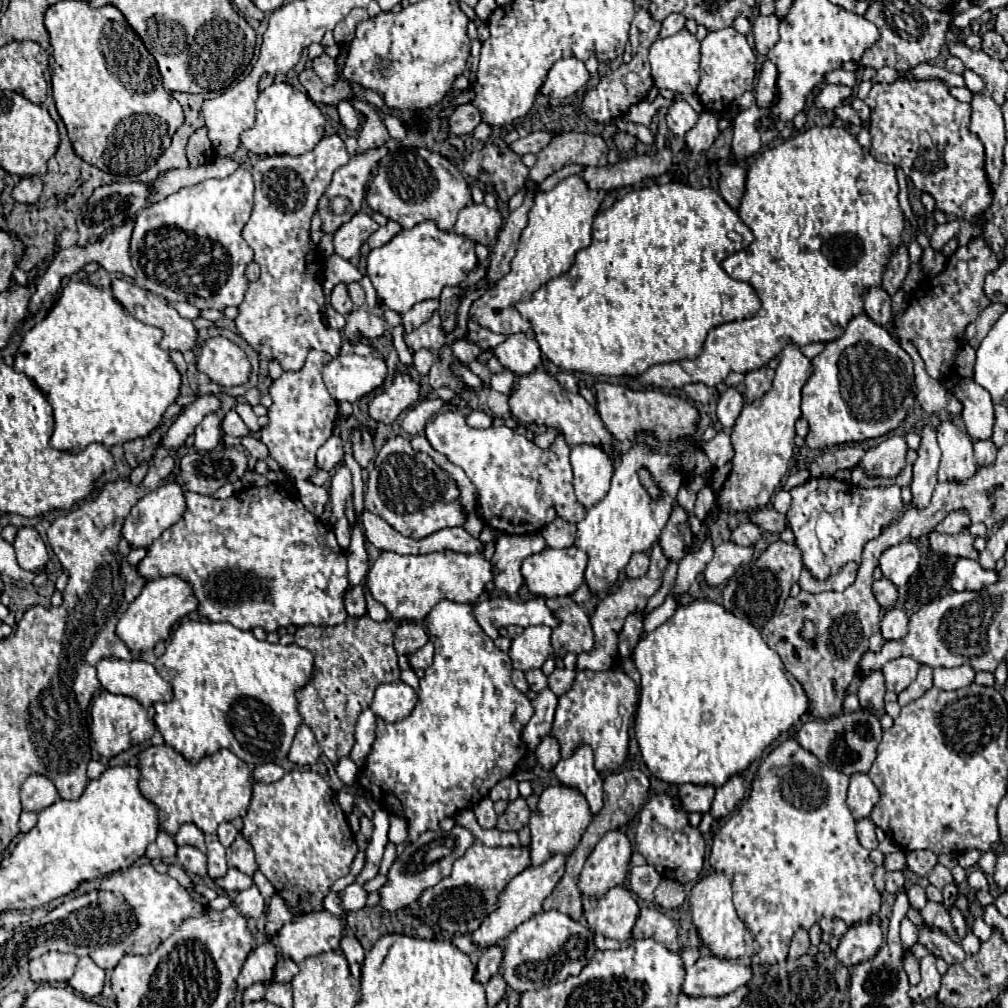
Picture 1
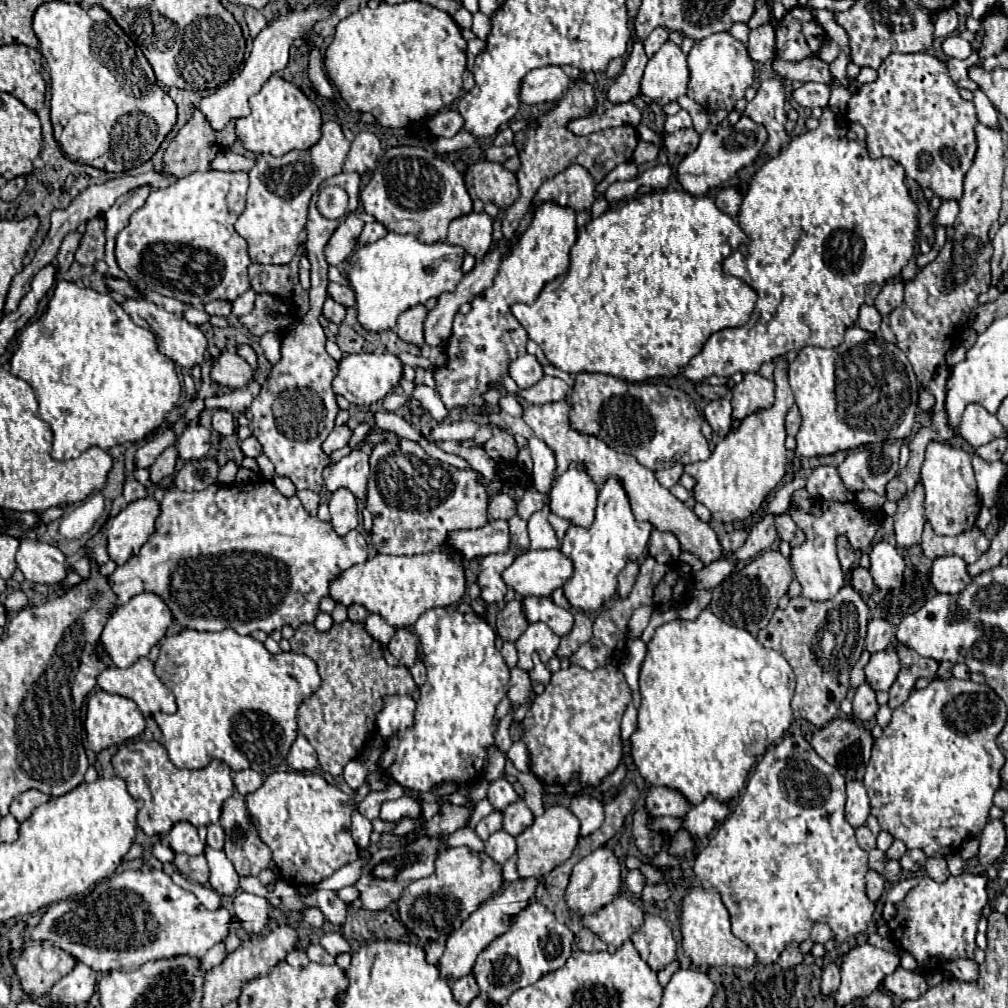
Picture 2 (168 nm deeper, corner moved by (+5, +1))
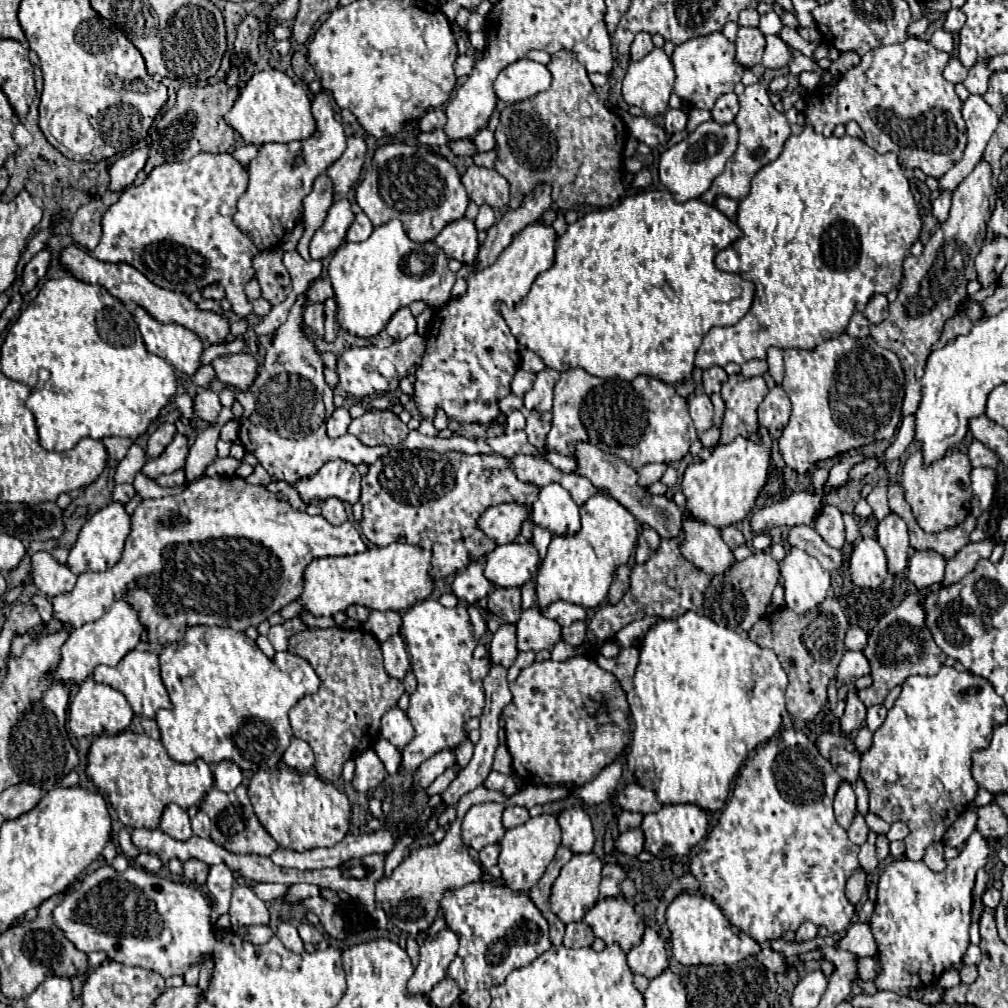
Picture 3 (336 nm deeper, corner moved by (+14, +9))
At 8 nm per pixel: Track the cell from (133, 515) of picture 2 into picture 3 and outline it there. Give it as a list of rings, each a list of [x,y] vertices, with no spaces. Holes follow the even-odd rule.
[[[112,501],[110,505],[98,509],[82,527],[78,541],[74,543],[70,557],[68,557],[68,567],[80,575],[84,571],[104,571],[108,567],[112,567],[124,551],[124,543],[126,537],[130,535],[130,515],[126,513],[126,505],[120,501]]]

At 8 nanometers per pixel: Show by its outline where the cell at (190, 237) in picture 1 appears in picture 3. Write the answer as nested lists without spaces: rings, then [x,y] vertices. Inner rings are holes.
[[[200,153],[190,161],[164,163],[156,167],[142,185],[128,187],[120,199],[108,207],[102,217],[104,235],[94,249],[94,257],[104,263],[128,263],[152,283],[168,291],[190,293],[212,283],[222,283],[226,297],[232,303],[232,311],[236,315],[248,315],[252,313],[252,305],[244,295],[244,283],[254,277],[252,257],[258,255],[258,249],[236,225],[232,225],[236,201],[246,191],[246,183],[246,169],[232,159],[230,153]]]

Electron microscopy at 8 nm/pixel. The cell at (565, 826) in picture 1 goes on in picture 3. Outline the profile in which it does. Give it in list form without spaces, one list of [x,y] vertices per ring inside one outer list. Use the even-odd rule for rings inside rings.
[[[548,813],[530,817],[524,825],[508,829],[500,841],[500,859],[498,859],[504,883],[512,891],[530,891],[544,875],[548,863],[554,859],[558,845],[560,845],[560,825],[558,819]]]

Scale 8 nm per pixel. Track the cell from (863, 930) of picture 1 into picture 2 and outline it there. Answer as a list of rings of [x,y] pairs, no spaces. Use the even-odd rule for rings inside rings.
[[[831,961],[823,969],[823,979],[821,979],[821,995],[833,995],[839,989],[839,961]]]

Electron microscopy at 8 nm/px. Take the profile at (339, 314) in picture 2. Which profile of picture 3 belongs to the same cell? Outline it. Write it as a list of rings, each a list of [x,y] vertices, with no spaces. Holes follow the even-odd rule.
[[[312,303],[304,309],[304,323],[320,337],[324,335],[324,303]]]

